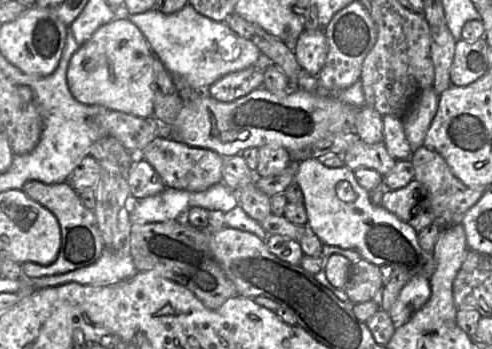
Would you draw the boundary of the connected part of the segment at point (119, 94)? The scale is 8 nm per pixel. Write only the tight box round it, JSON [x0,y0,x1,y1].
[66,17,154,118]

